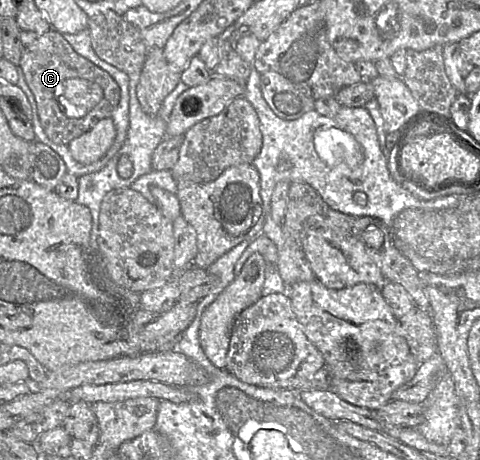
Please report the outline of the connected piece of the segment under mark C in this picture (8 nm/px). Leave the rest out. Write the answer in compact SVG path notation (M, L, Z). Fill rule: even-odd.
M56 30L44 33L22 31L20 35L22 57L19 70L35 96L41 126L48 138L56 144L66 145L91 130L100 120L111 118L121 98L120 87L113 77L90 60L78 54L64 35ZM75 79L86 79L99 84L104 98L88 112L79 112L71 105L70 89Z

